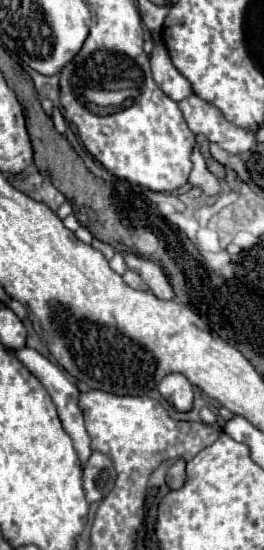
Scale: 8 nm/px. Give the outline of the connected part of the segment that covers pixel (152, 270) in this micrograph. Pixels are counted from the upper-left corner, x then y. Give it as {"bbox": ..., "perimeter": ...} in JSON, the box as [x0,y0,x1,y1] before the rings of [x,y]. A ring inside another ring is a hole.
{"bbox":[123,253,175,301],"perimeter":[[[123,253],[123,255],[125,255],[127,267],[143,277],[143,281],[147,283],[147,287],[153,291],[153,295],[157,299],[167,299],[169,301],[169,299],[175,297],[167,277],[165,277],[165,273],[159,265],[155,265],[153,261],[145,261],[145,259],[141,259],[137,255],[131,255],[131,253]]]}

